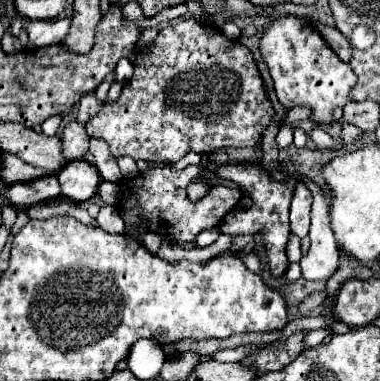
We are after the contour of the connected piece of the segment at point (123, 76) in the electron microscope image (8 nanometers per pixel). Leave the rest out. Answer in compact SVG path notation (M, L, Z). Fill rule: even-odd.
M122 58L118 64L116 64L116 80L120 82L120 84L126 84L130 78L132 78L132 74L134 74L134 68L132 68L132 64L130 64L130 60L128 58Z

